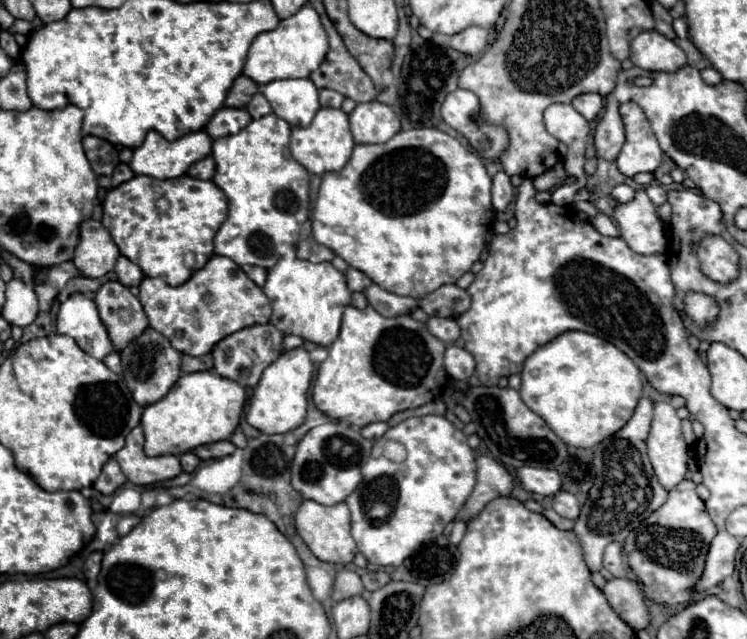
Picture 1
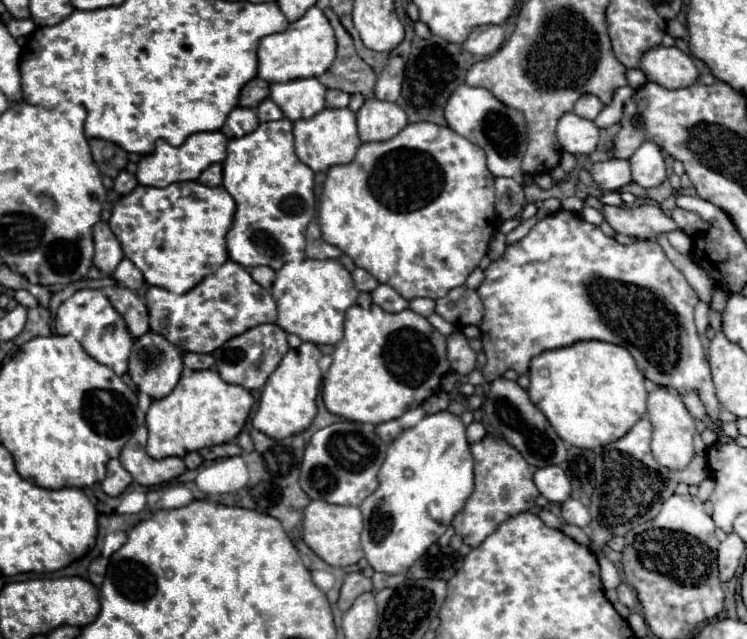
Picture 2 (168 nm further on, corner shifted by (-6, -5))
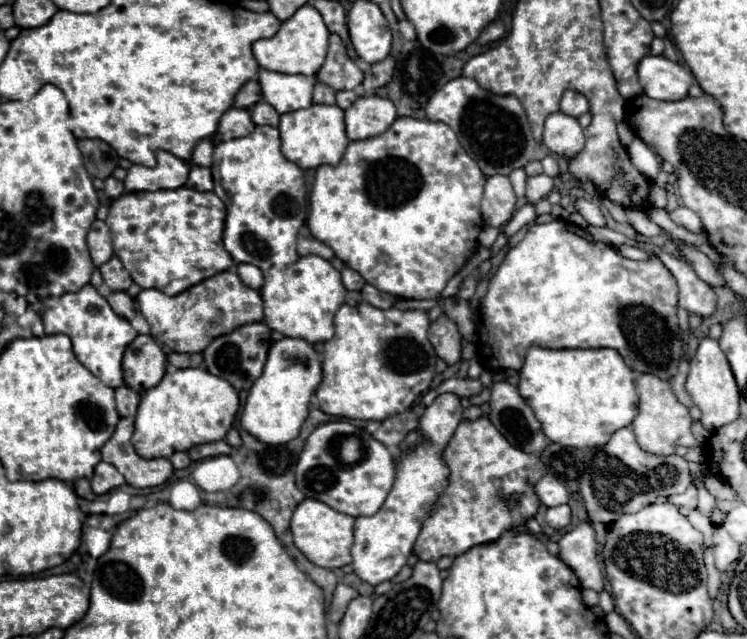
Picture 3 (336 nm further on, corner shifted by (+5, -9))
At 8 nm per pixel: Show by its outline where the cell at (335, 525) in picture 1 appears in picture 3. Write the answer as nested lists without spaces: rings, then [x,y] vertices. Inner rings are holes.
[[[304,500],[292,514],[290,530],[294,534],[296,548],[316,566],[322,568],[342,568],[352,562],[350,548],[354,544],[354,518],[330,508],[318,500]]]

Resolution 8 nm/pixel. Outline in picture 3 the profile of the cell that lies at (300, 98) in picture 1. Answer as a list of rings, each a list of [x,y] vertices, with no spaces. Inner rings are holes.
[[[260,70],[260,86],[264,100],[274,106],[278,114],[286,114],[292,110],[302,110],[312,104],[314,92],[314,78],[308,76],[290,76]]]

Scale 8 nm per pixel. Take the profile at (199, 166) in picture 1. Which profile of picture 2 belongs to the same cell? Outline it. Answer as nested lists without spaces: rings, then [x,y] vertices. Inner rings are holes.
[[[211,164],[211,166],[199,176],[197,182],[205,184],[205,186],[219,186],[221,180],[223,180],[221,174],[223,174],[223,166],[221,166],[221,164]]]

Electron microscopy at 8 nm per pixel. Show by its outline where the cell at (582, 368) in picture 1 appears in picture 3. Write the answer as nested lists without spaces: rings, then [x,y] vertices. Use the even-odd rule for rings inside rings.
[[[532,346],[526,354],[526,362],[520,370],[518,392],[534,410],[536,418],[542,424],[542,432],[548,440],[566,446],[566,448],[596,448],[604,446],[610,436],[630,426],[636,416],[636,390],[634,390],[634,372],[626,366],[622,356],[612,348],[598,350],[546,350]]]

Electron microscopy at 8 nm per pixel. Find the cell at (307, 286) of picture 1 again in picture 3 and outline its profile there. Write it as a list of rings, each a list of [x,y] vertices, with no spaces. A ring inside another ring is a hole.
[[[304,256],[284,268],[270,268],[260,288],[264,300],[264,322],[290,338],[302,338],[310,344],[328,342],[334,336],[334,314],[344,304],[346,288],[340,272],[320,256]]]

